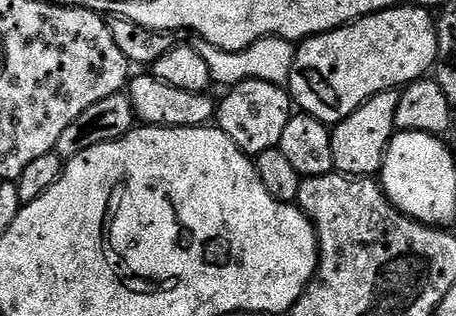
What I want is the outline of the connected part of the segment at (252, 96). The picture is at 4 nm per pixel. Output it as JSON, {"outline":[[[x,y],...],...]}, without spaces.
{"outline":[[[245,80],[233,85],[230,92],[216,108],[216,124],[232,142],[244,153],[257,154],[276,148],[280,142],[280,134],[284,134],[284,126],[288,126],[292,115],[292,97],[281,84],[264,82],[263,80]]]}

